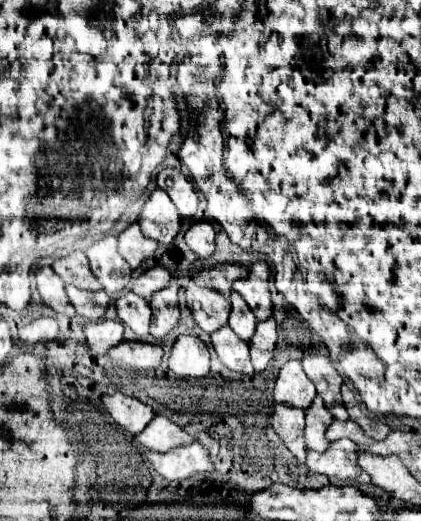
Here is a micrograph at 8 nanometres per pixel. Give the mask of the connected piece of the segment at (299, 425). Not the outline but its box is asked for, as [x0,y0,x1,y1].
[271,403,305,463]

